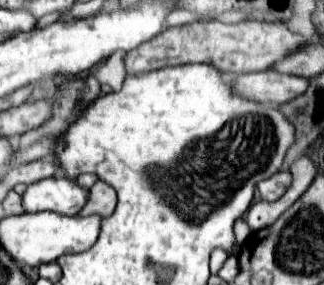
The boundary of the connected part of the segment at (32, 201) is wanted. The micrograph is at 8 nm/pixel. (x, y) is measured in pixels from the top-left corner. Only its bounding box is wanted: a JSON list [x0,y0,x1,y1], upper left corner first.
[22,176,88,216]

